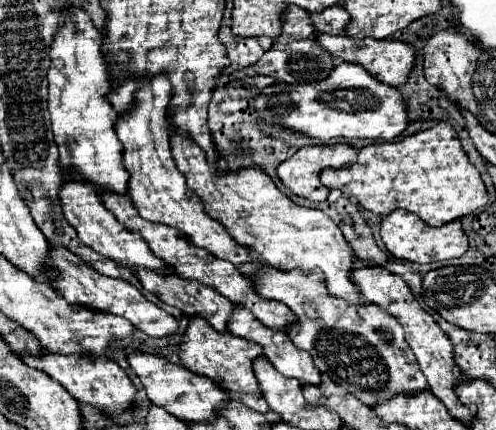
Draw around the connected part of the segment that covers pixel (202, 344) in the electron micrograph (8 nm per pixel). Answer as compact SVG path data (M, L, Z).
M192 318L182 344L180 344L180 358L182 358L182 366L188 368L194 374L206 376L210 380L214 380L222 390L228 392L236 392L236 394L246 394L246 392L260 392L256 374L252 370L252 362L262 356L260 346L256 346L254 342L244 342L244 338L236 338L230 332L228 334L216 334L216 330L212 330L212 326L208 326L208 322L204 322L204 318Z

